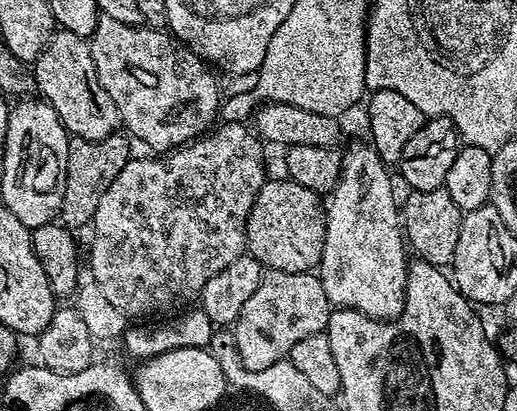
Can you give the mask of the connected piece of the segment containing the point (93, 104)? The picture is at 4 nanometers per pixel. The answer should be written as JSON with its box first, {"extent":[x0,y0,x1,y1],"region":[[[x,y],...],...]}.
{"extent":[31,29,121,141],"region":[[[63,29],[53,31],[31,72],[36,78],[39,98],[49,103],[54,113],[58,113],[60,124],[68,130],[69,136],[86,141],[102,141],[121,130],[118,109],[114,109],[110,93],[106,93],[106,89],[102,89],[102,81],[98,81],[98,69],[94,69],[92,44],[88,39]]]}

